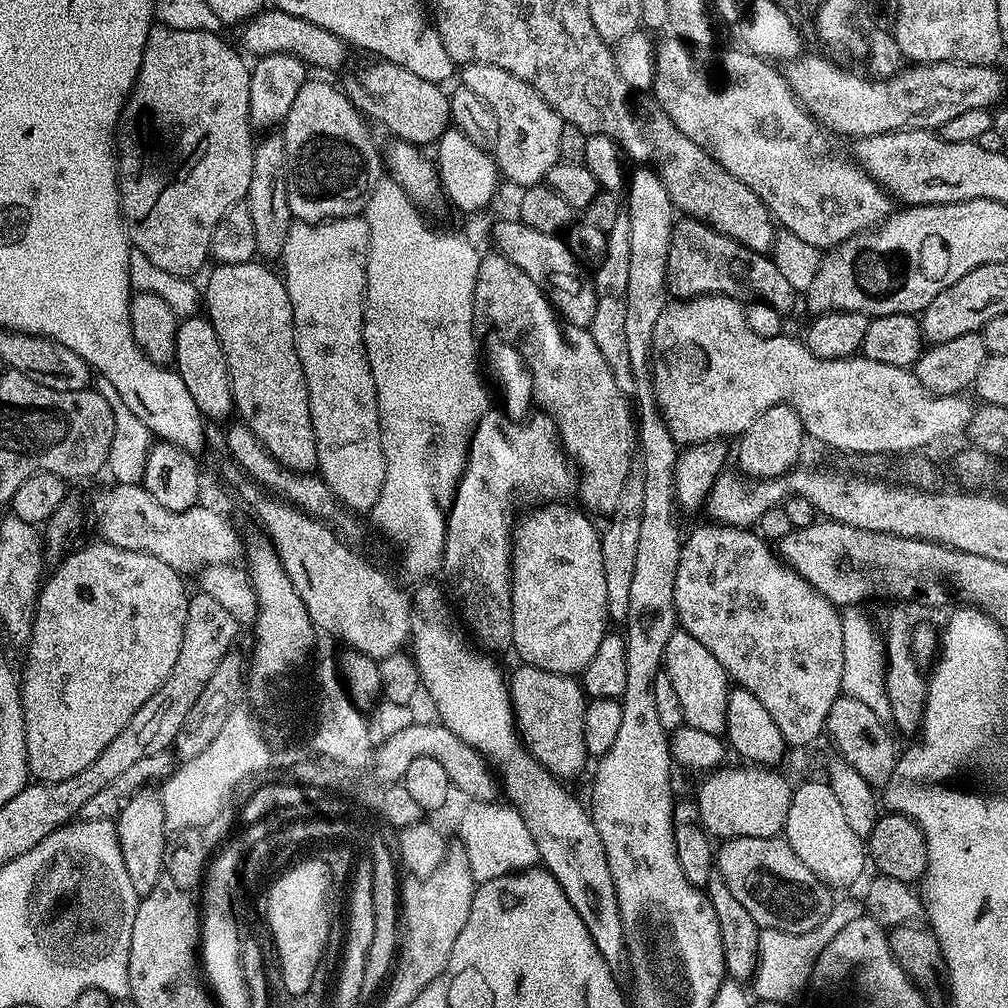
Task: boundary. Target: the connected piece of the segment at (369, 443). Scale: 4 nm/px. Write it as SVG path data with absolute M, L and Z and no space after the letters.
M353 214L343 216L337 220L323 220L317 224L293 223L290 234L286 234L284 255L282 257L282 279L286 290L290 294L290 306L294 314L294 342L298 350L298 358L302 362L302 374L306 378L308 387L308 401L310 402L310 418L314 426L314 438L318 446L318 474L330 486L336 499L353 513L371 513L382 494L382 482L386 482L386 458L382 454L382 434L380 433L380 415L378 414L378 390L374 390L374 374L370 374L370 362L364 345L364 287L366 286L366 258L370 246L370 230L363 215Z

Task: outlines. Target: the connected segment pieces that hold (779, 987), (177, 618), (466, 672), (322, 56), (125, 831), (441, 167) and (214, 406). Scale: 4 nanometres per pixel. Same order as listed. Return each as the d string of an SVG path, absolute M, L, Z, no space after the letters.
M837 899L832 905L830 914L814 926L814 930L806 930L806 934L786 934L782 930L760 929L758 938L758 962L756 963L756 973L752 975L750 981L751 991L756 1000L766 1002L778 1002L782 1006L788 1006L791 1000L796 1000L800 995L805 995L806 989L812 982L812 971L830 938L842 930L849 922L854 922L854 918L865 915L863 899L840 900Z
M95 543L88 544L85 548L78 549L77 552L69 551L63 557L65 560L57 566L56 573L53 576L51 573L43 581L40 599L36 602L36 621L32 627L32 637L26 645L28 661L24 664L24 676L22 672L22 679L19 681L20 701L24 711L24 729L26 730L26 758L29 773L37 781L45 784L74 778L78 770L86 770L86 766L90 766L90 762L94 762L94 758L98 758L98 754L102 754L102 750L106 750L106 746L110 746L110 742L114 742L114 738L122 734L126 722L134 718L137 710L160 689L162 682L170 678L170 670L174 670L178 650L182 650L182 630L186 630L186 610L190 595L189 589L184 589L185 577L170 566L166 566L166 562L150 554L126 550L113 544Z
M432 582L421 584L424 585L416 593L413 591L410 596L412 606L410 652L420 671L423 691L426 696L428 692L437 714L440 715L437 716L439 723L447 726L454 734L458 734L462 742L466 742L483 754L484 759L498 773L503 791L504 788L508 791L507 799L522 814L526 826L530 826L530 834L534 834L540 864L560 883L566 898L570 898L570 906L574 906L574 910L578 910L578 918L586 922L586 930L590 930L590 938L594 938L594 946L598 946L602 958L606 958L606 962L613 970L619 969L619 964L623 965L626 960L622 918L618 914L618 898L614 894L614 878L610 878L606 850L602 850L602 837L598 835L598 826L594 826L591 811L586 807L585 801L583 804L570 789L563 788L560 785L563 783L546 771L528 753L524 741L520 739L520 733L516 731L516 715L512 713L512 699L508 693L505 673L500 673L499 666L488 657L491 655L487 651L481 650L463 631L460 633L456 629L458 616L453 605L451 603L448 605L444 601L443 590L435 588Z
M275 6L261 10L245 20L239 32L239 47L252 58L269 56L275 52L290 52L313 69L325 68L328 72L336 72L347 62L348 52L350 53L349 45L330 34L330 30L322 30L322 26L314 26L314 22L306 22L294 14L286 14Z
M149 786L136 793L120 809L120 815L115 817L116 833L118 834L118 846L122 846L122 862L126 862L126 875L130 877L130 883L139 896L144 897L154 890L158 878L164 875L164 844L170 835L164 826L164 815L160 805L160 794L155 787Z
M449 126L434 145L436 174L440 178L443 195L460 212L480 212L496 196L496 187L502 184L500 170L493 153L486 148L474 146L466 134L455 126Z
M207 315L185 316L179 321L174 370L180 375L182 382L186 382L186 390L190 390L194 406L198 406L200 413L209 421L227 421L227 416L233 415L232 383L226 354L222 350L222 342L218 342L218 334L214 334L214 326L208 321Z

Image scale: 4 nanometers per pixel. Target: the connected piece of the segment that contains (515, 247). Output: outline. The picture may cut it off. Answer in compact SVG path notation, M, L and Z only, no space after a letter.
M519 218L500 220L492 228L492 240L496 243L495 251L518 266L534 286L544 292L544 297L567 323L588 328L594 322L594 286L589 269L576 259L568 249L567 243L559 236L541 234L531 226L526 226Z

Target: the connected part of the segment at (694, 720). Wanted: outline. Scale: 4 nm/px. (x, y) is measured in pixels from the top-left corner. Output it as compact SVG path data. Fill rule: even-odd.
M677 630L670 634L670 642L666 642L662 671L670 678L674 691L678 693L684 724L694 730L703 730L705 734L723 737L726 730L730 677L722 662L718 662L718 658L714 658L714 654L710 654L710 650L706 650L706 646L702 646L702 642L694 638L694 634Z

